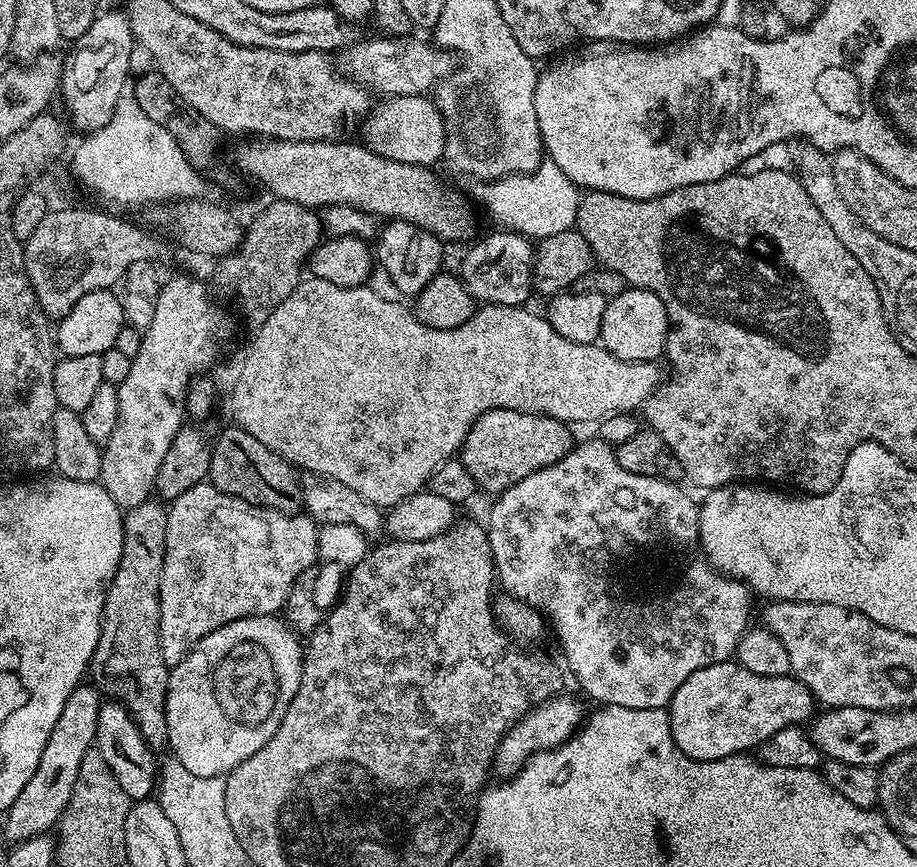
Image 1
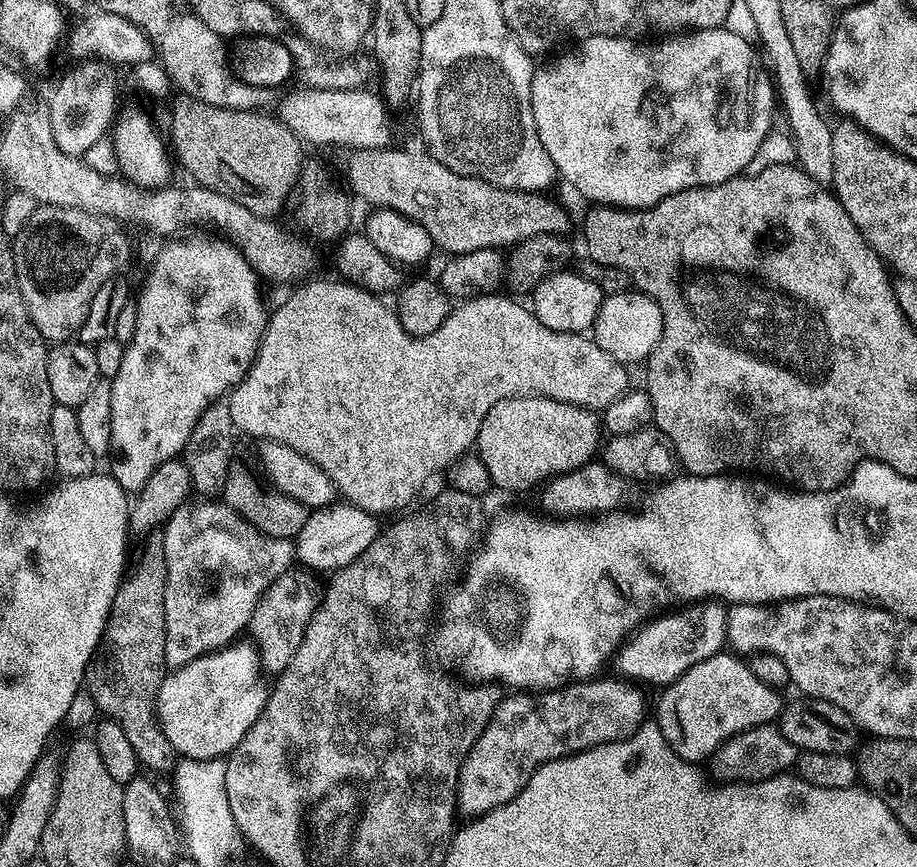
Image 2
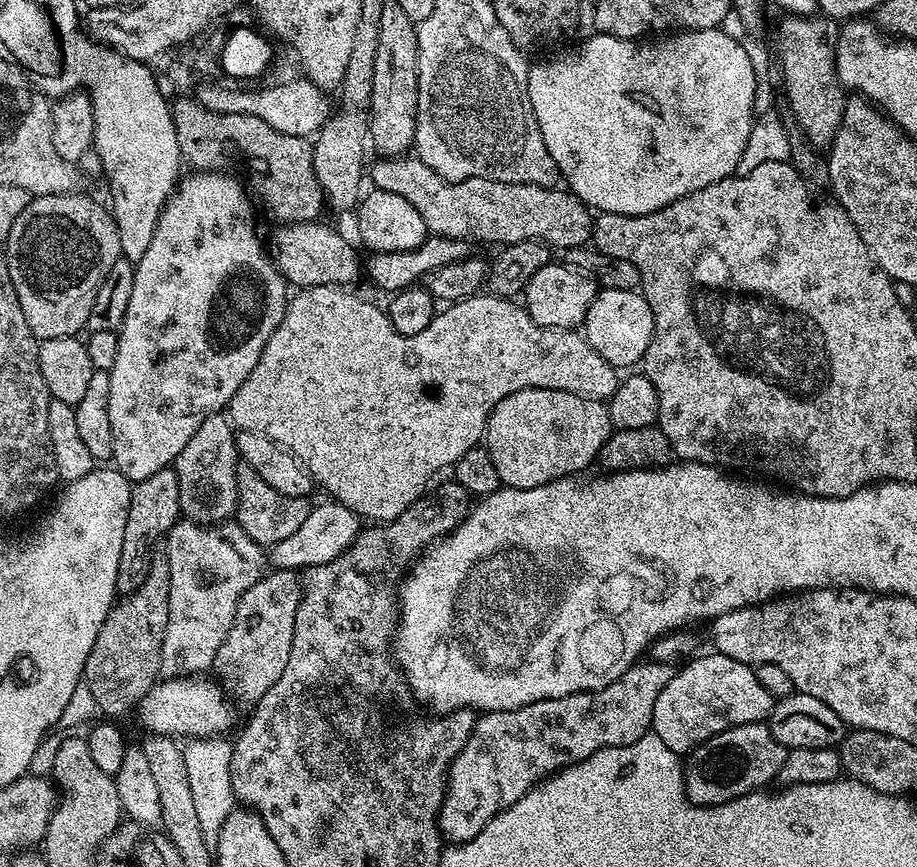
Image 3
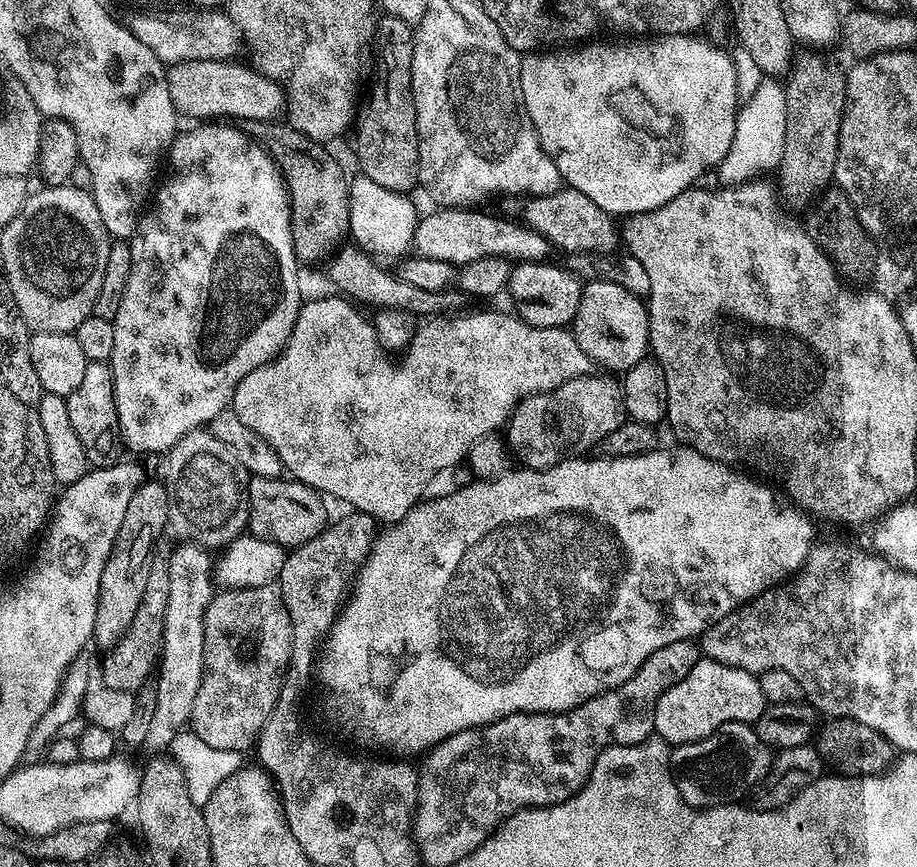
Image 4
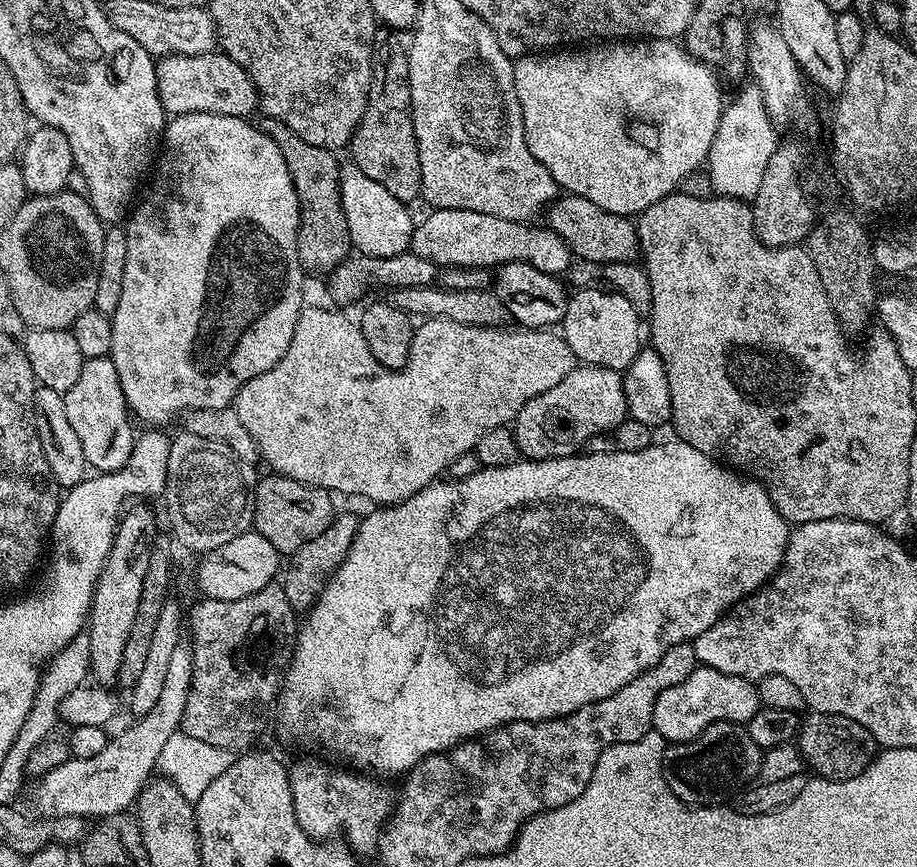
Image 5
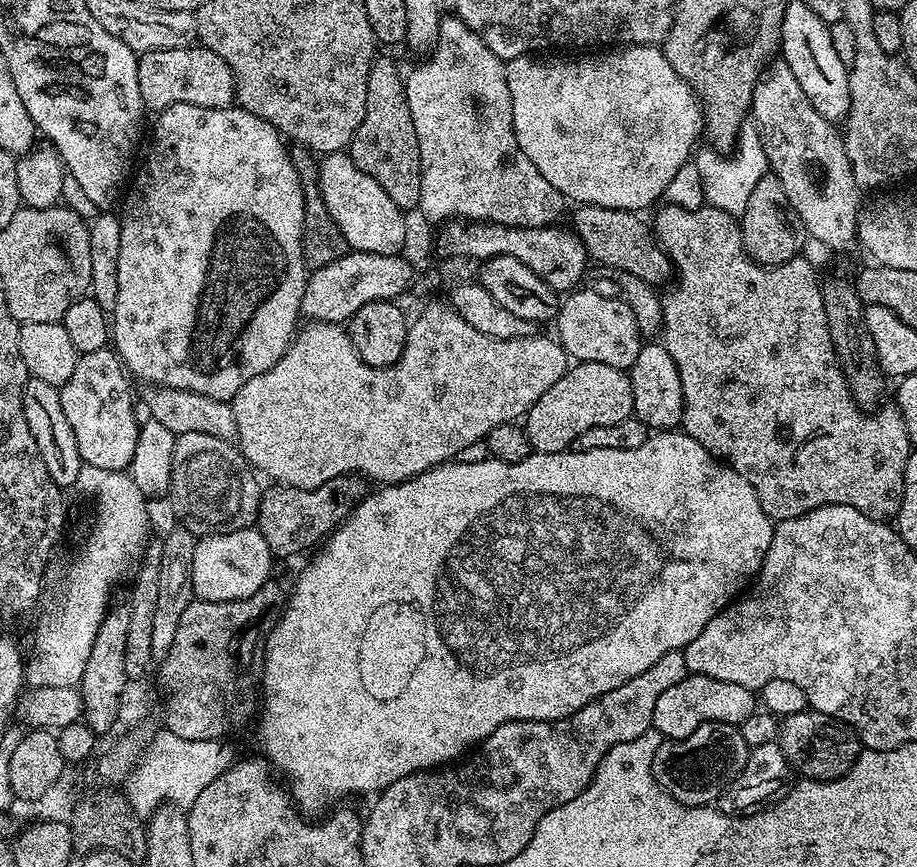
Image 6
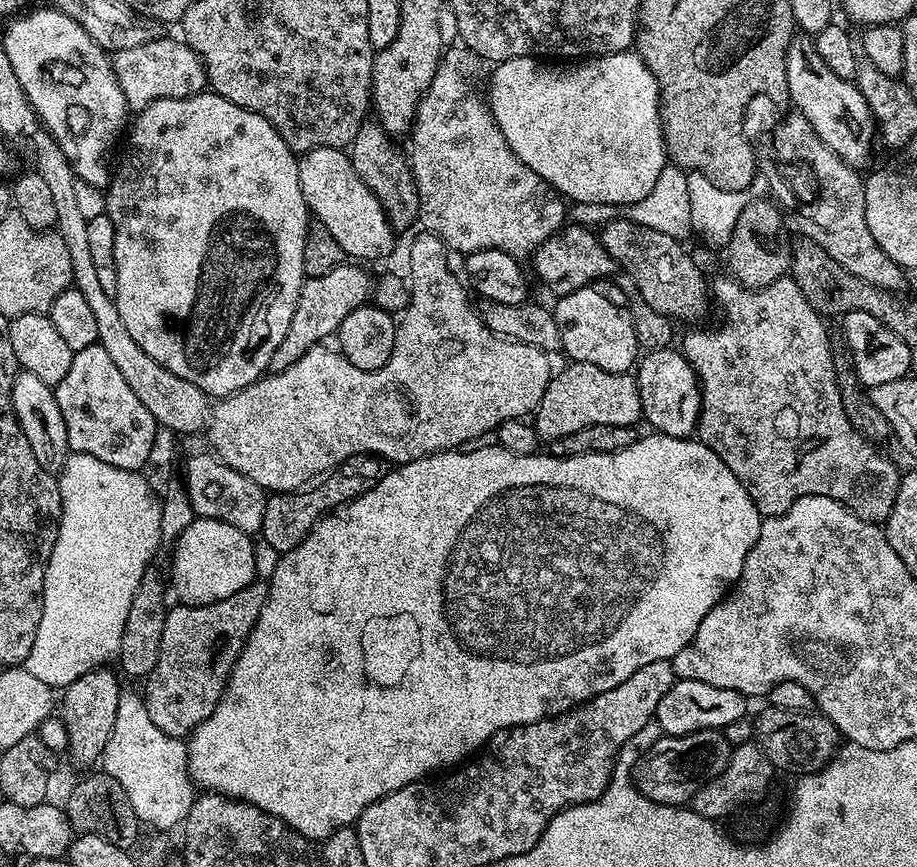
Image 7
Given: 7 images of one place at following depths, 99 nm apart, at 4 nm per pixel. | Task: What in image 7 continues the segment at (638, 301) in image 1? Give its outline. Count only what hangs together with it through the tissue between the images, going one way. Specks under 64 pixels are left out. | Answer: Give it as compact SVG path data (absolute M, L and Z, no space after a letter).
M596 286L579 288L555 301L554 311L563 355L568 355L569 361L578 364L598 366L598 370L631 373L638 360L632 317L598 289Z

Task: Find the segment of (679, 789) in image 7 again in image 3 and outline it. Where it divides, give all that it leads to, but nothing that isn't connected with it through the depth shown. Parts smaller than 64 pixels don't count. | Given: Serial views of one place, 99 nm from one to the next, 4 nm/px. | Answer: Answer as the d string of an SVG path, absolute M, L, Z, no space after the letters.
M767 723L743 724L737 728L727 728L722 734L712 736L706 742L687 753L684 765L684 789L692 804L701 804L709 808L715 804L725 804L731 800L743 800L749 792L768 786L776 780L778 770L782 770L782 762L786 762L787 748L776 741L770 734Z

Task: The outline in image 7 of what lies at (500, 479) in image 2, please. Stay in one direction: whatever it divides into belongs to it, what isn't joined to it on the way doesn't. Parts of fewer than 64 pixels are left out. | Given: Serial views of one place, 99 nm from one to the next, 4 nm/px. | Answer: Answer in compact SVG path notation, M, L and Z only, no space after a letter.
M575 362L567 366L569 368L561 372L559 369L553 375L534 413L536 433L541 441L561 440L566 434L574 434L574 430L582 430L582 426L636 426L641 423L640 386L631 375Z

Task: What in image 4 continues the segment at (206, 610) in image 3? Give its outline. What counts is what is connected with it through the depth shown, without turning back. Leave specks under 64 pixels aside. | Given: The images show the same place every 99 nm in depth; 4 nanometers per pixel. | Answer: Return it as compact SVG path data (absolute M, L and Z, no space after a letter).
M191 542L177 543L177 548L171 549L168 557L168 569L170 570L170 598L166 602L166 618L164 619L164 642L160 646L160 659L158 661L158 671L154 676L154 684L156 680L156 692L154 691L154 699L156 701L156 708L152 712L150 718L150 734L148 735L148 743L146 745L147 751L152 754L159 753L161 750L167 749L172 743L172 739L175 738L176 733L181 731L191 721L192 711L194 710L194 697L198 695L198 686L202 682L202 674L204 673L204 619L206 618L206 610L212 602L214 595L214 587L212 588L212 582L214 584L214 560L210 557L209 549Z

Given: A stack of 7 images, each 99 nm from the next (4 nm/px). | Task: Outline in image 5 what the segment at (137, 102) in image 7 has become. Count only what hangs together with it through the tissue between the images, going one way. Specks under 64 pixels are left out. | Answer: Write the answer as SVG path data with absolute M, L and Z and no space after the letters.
M213 50L204 52L201 56L162 56L156 60L156 85L158 86L158 98L162 102L165 113L172 116L181 116L197 112L198 114L226 114L227 116L251 117L258 108L258 93L254 82L223 51Z

